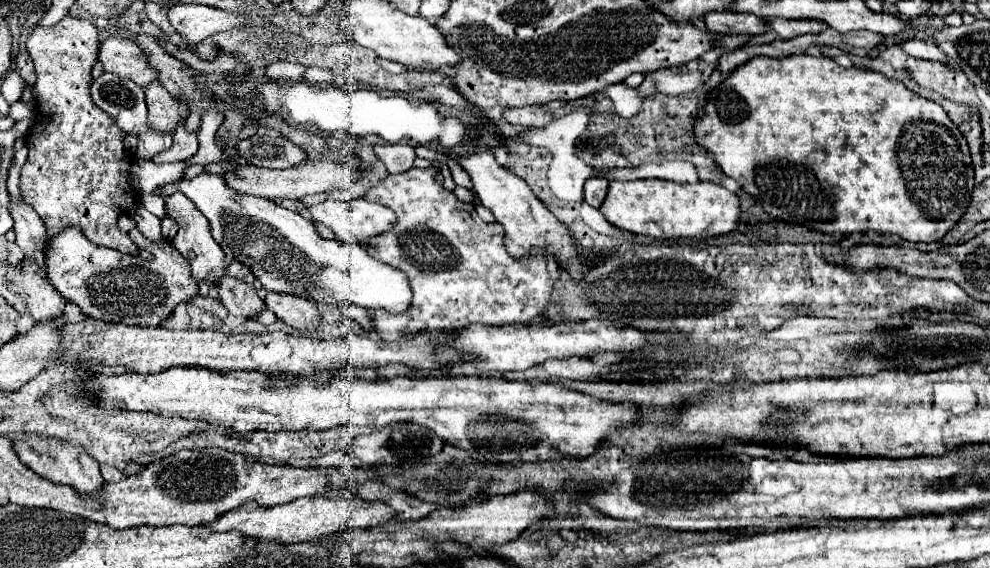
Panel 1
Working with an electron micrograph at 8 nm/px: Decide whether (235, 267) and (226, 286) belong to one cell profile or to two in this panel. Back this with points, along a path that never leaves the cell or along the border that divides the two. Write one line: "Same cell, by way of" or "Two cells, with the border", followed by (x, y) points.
Two cells, with the border (224, 274), (232, 275), (234, 278), (240, 279), (242, 282), (245, 283), (257, 285)

